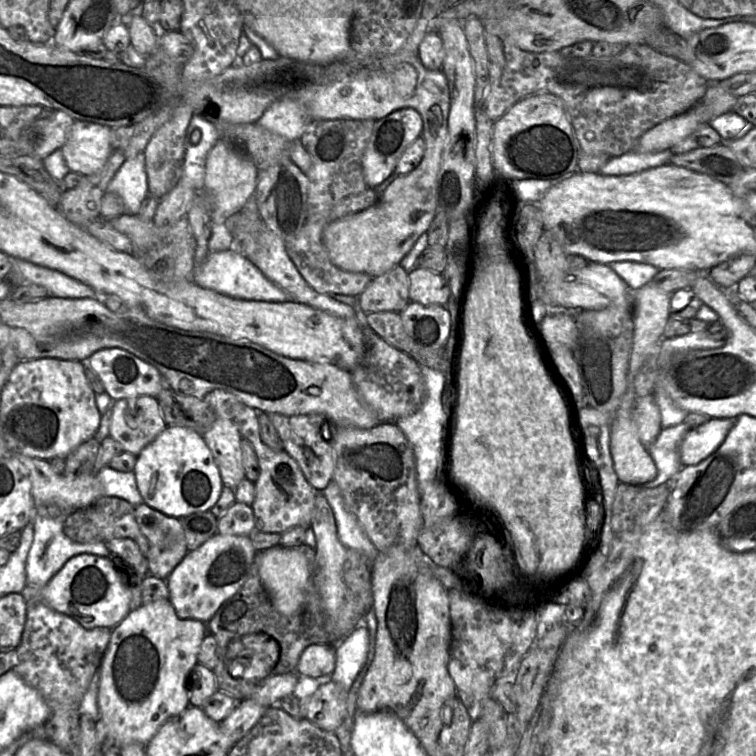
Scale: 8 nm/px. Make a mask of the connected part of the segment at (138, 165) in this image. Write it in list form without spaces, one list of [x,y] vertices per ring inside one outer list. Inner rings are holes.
[[[144,152],[126,160],[109,182],[106,192],[119,195],[126,213],[138,214],[149,195]]]

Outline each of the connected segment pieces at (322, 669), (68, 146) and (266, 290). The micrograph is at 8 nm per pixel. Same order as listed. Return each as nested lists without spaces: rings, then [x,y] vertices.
[[[314,644],[307,647],[296,666],[300,676],[332,675],[336,665],[336,647],[333,644]]]
[[[75,120],[60,148],[69,169],[81,175],[100,171],[111,153],[112,128]]]
[[[233,248],[222,252],[209,252],[205,261],[194,269],[191,279],[203,288],[235,299],[264,302],[291,300],[290,296],[270,281],[240,249]]]

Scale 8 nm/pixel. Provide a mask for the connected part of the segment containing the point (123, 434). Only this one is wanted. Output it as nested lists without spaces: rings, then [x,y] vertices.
[[[136,396],[116,400],[113,403],[109,436],[116,440],[123,452],[138,456],[141,450],[151,443],[165,428],[159,404],[155,397]]]

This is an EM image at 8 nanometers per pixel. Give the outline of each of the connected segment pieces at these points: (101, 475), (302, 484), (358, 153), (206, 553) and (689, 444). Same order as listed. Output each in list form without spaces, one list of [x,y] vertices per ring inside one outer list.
[[[108,465],[98,467],[96,474],[104,487],[104,496],[115,496],[130,502],[133,506],[144,502],[131,472],[120,472]]]
[[[243,405],[234,418],[242,438],[253,447],[259,467],[259,478],[254,482],[255,498],[251,504],[255,531],[282,534],[294,526],[309,527],[318,492],[305,478],[297,462],[285,451],[275,451],[260,436],[258,411]]]
[[[351,118],[313,121],[300,138],[311,158],[311,166],[304,173],[308,179],[307,218],[302,228],[285,241],[285,245],[299,273],[319,293],[358,297],[373,279],[366,273],[350,272],[334,265],[322,234],[330,221],[369,208],[380,198],[376,189],[366,184],[361,165],[375,122],[372,119]]]
[[[216,533],[195,550],[189,551],[166,579],[169,600],[182,619],[208,623],[224,601],[232,597],[245,582],[257,554],[250,536],[221,535]]]
[[[709,418],[700,426],[690,428],[679,446],[682,467],[695,465],[717,450],[735,422],[733,418]]]

